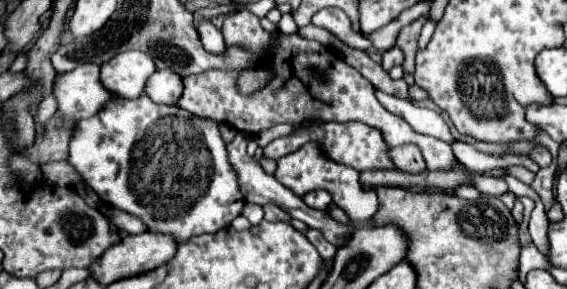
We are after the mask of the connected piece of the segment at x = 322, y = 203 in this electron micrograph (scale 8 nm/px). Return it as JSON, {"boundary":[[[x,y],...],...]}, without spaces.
{"boundary":[[[310,191],[304,195],[304,203],[308,203],[308,207],[318,207],[318,211],[326,211],[332,203],[332,195],[328,195],[328,191]]]}

